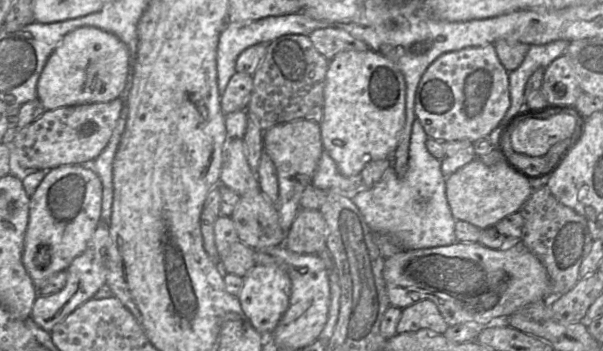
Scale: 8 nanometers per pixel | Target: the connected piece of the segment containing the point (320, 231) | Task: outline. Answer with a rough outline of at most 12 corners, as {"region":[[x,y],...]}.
{"region":[[300,209],[284,246],[315,255],[326,249],[320,210]]}

